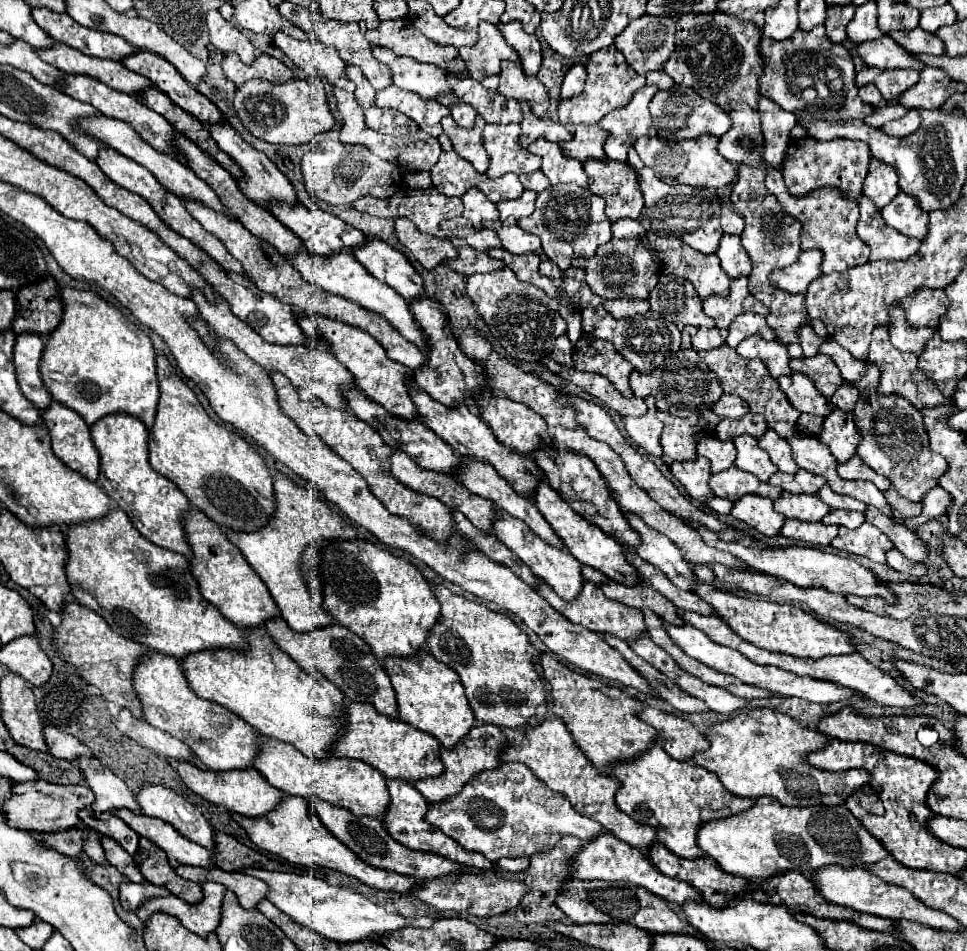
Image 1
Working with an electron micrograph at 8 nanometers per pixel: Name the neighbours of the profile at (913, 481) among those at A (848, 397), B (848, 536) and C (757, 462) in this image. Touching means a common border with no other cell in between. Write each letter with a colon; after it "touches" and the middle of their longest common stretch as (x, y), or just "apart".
A: touches (857, 395)
B: apart
C: apart

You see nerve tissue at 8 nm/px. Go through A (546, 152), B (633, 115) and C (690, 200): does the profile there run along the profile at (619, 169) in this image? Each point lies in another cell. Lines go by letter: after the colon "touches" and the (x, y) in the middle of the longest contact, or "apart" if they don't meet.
A: touches (586, 174)
B: touches (615, 160)
C: touches (642, 194)

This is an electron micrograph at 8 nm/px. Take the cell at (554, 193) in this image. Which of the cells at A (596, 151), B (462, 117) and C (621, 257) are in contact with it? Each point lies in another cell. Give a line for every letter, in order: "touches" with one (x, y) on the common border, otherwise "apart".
A: apart
B: apart
C: touches (593, 254)

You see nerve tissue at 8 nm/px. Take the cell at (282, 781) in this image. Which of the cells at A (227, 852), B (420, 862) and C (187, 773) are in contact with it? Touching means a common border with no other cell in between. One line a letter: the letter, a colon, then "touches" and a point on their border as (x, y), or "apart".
A: apart
B: touches (345, 808)
C: touches (268, 781)

